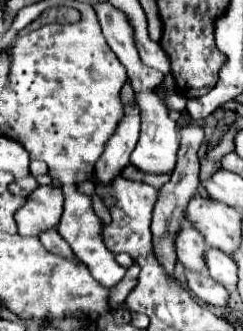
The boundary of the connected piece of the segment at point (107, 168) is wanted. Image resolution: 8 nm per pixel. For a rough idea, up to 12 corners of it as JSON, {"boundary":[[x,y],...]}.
{"boundary":[[125,106],[117,132],[95,164],[99,184],[111,186],[129,164],[139,138],[137,106]]}

